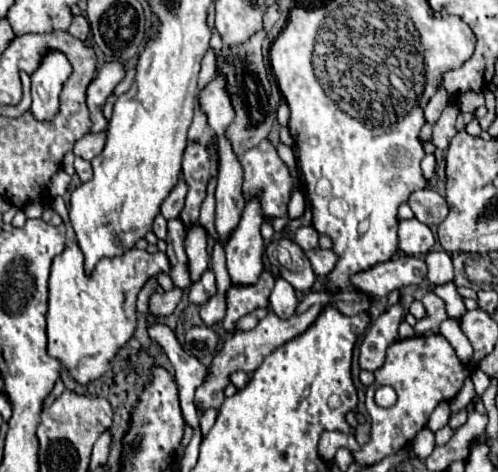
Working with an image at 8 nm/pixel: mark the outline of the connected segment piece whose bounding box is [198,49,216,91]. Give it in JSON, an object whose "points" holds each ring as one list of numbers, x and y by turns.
{"points":[[210,49,208,53,206,53,206,57,202,59,202,71,200,71,200,77,198,77,198,89,202,91,208,83,210,83,210,79,214,77,214,51]]}

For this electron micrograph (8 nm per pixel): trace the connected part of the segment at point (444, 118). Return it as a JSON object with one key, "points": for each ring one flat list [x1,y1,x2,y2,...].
{"points":[[450,103,450,105,442,111,440,119,434,123,432,143,434,143,438,149,448,149,450,141,452,141,452,139,454,139,454,135,458,133,458,131,456,131,456,127,454,127,458,113,460,113,460,109,458,109,458,107,454,107,454,103]]}

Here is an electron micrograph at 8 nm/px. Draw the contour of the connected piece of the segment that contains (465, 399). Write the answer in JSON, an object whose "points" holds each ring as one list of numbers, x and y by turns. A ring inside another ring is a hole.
{"points":[[466,377,466,381,464,381,464,387,460,389,460,393,458,393,458,397,454,399,454,403,450,403,450,409,452,409,452,415,454,413,458,413,460,409,464,409,470,401,472,401,472,397,476,395,476,391,474,391,474,385,472,385,472,379,470,377]]}

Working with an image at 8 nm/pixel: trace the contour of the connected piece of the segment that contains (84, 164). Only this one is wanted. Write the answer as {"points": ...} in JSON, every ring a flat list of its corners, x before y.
{"points":[[76,157,74,169,76,169,76,173,78,173,78,177,80,177,82,183,84,183,84,181,90,181,90,177,92,177,92,167,90,167,90,163,88,163,86,159]]}

